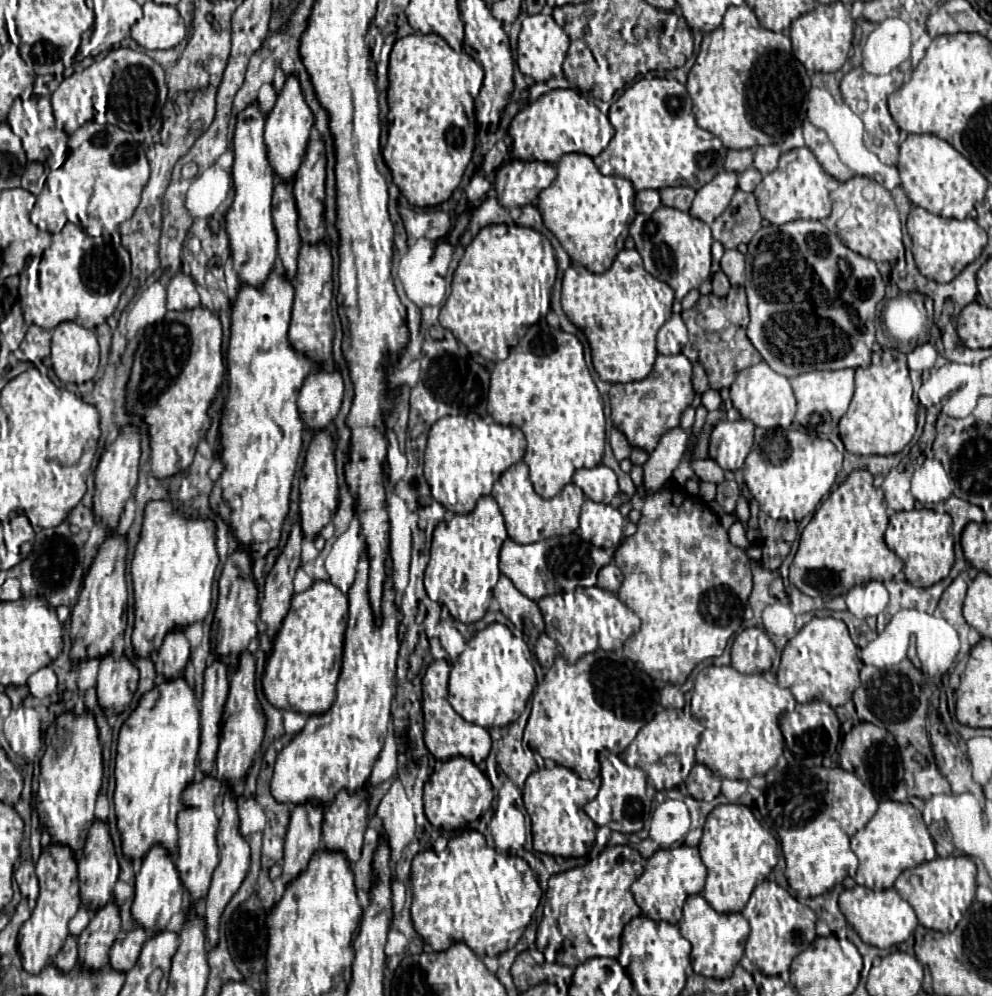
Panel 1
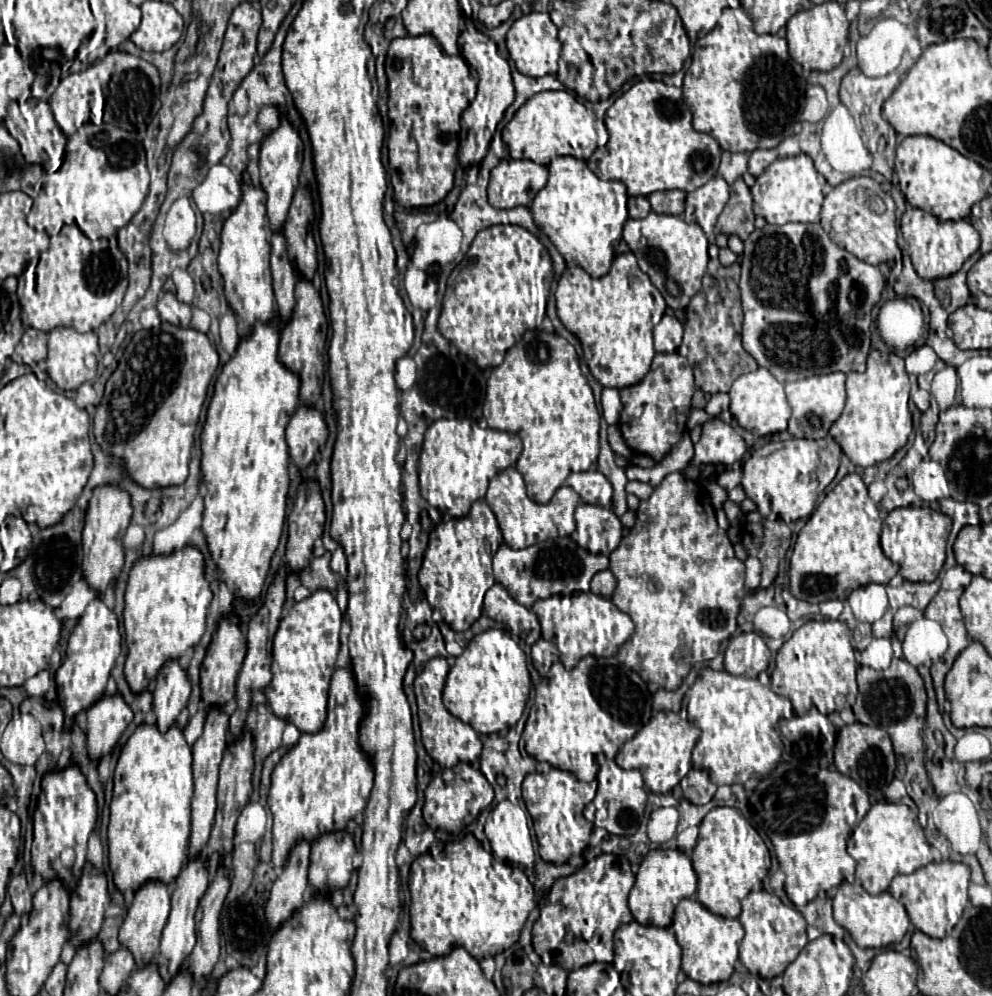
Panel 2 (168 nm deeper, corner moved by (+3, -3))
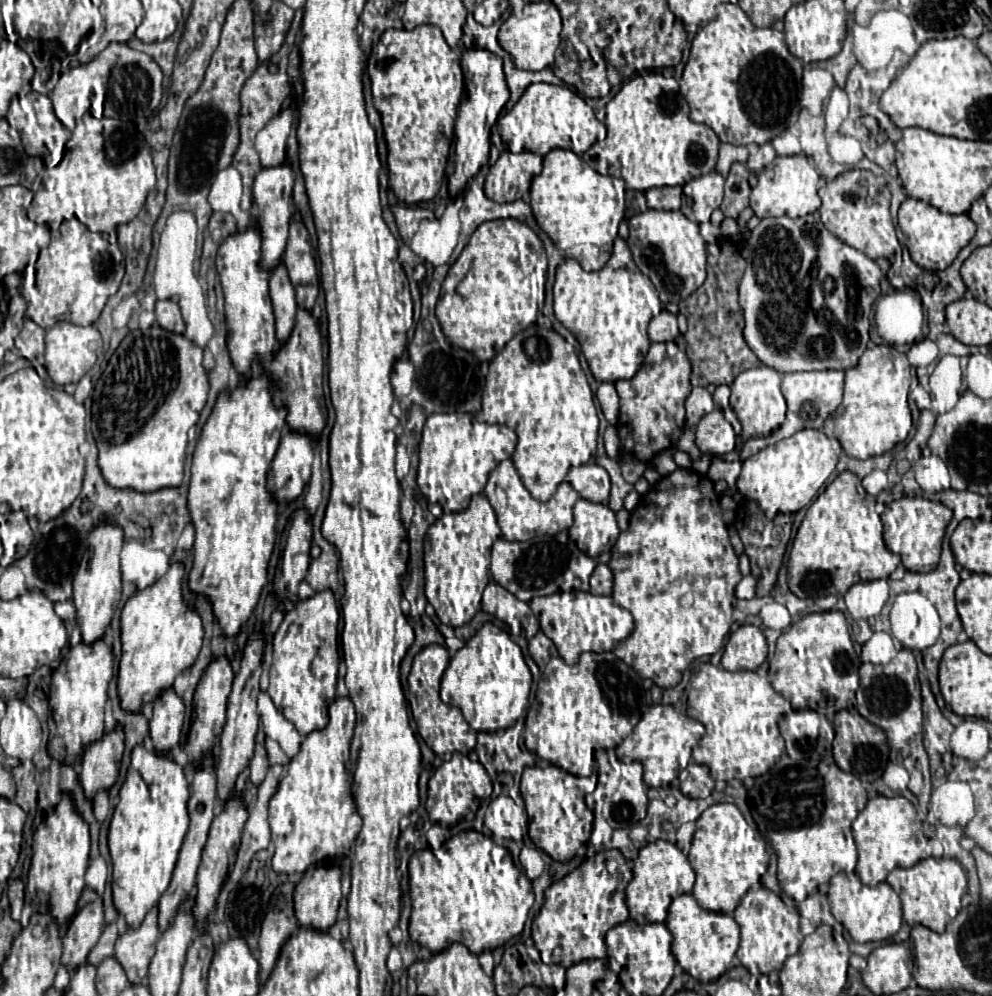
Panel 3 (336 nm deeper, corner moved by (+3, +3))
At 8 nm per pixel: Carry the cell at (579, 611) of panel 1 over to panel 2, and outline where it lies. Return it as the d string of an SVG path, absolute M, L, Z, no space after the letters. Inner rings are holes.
M590 591L540 599L532 605L532 611L538 615L538 621L542 625L542 639L550 639L556 643L560 651L560 661L568 671L586 655L616 655L620 645L628 641L634 633L634 623L624 611L620 611L610 599L594 595Z

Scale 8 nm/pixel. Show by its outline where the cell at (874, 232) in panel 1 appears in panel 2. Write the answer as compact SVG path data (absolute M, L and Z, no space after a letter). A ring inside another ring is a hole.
M852 177L838 187L834 187L824 197L822 207L822 227L828 231L830 239L846 249L848 253L856 255L858 259L880 265L880 263L892 263L898 255L898 243L896 243L896 217L894 217L896 205L890 197L890 193L882 191L880 183L876 183L872 177Z

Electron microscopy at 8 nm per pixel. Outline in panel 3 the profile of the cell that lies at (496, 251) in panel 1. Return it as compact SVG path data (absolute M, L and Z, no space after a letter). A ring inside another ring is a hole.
M496 219L482 223L470 237L460 257L452 263L442 283L436 317L446 339L452 345L470 351L480 361L492 361L518 331L524 331L528 325L536 322L540 306L545 300L547 269L544 245L526 223L518 219Z

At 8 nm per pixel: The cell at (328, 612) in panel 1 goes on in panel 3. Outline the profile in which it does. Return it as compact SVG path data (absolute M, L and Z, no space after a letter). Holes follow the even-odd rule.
M318 591L312 597L298 601L274 633L268 695L276 709L294 723L300 735L308 735L328 723L328 705L336 697L338 619L340 613L334 593Z

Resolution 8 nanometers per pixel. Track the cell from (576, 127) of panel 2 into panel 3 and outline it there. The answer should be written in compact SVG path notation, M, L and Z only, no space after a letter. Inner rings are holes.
M548 83L530 85L520 101L498 119L498 131L512 153L530 151L540 157L548 155L552 149L570 149L576 155L582 155L592 143L604 140L607 135L605 125L596 118L583 97L564 85Z

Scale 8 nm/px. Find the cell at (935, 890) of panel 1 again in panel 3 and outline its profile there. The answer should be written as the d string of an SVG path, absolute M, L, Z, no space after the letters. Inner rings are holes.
M928 857L910 869L894 869L886 879L902 901L904 921L908 925L924 925L936 933L942 933L950 919L960 911L960 899L966 893L966 873L956 859Z

